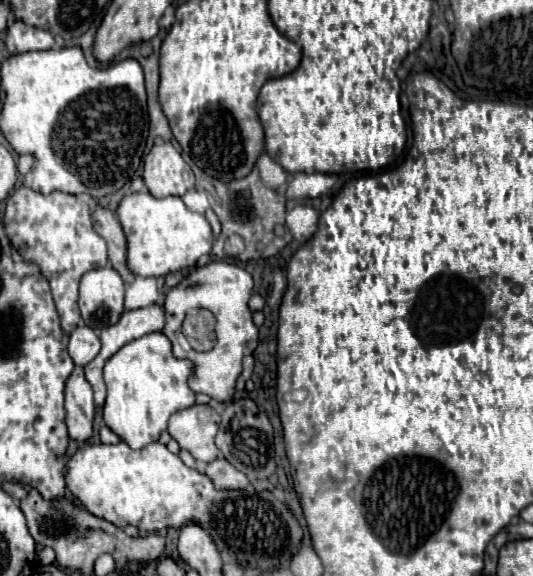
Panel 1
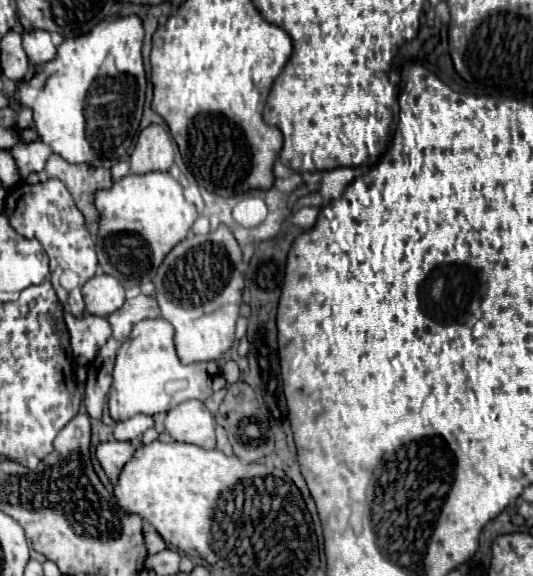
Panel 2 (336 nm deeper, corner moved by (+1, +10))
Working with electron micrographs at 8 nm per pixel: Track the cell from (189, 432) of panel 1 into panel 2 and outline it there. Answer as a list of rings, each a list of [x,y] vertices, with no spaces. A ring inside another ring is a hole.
[[[185,400],[167,412],[165,430],[177,442],[215,448],[215,420],[201,400]]]

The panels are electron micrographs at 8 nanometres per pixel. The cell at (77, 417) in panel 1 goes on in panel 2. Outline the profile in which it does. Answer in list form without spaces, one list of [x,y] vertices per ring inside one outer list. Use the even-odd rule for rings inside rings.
[[[117,440],[97,444],[95,456],[111,482],[117,480],[121,468],[125,466],[125,462],[131,460],[135,448],[137,448],[137,444],[133,444],[133,442],[117,442]]]

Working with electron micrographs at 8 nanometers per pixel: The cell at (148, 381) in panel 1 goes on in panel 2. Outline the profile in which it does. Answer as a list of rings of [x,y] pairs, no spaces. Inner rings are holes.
[[[147,318],[133,326],[127,342],[117,352],[113,384],[109,392],[109,410],[115,422],[129,420],[135,414],[161,414],[169,412],[183,400],[207,400],[211,390],[211,378],[217,374],[215,362],[195,362],[183,366],[173,346],[173,326],[163,318]]]

